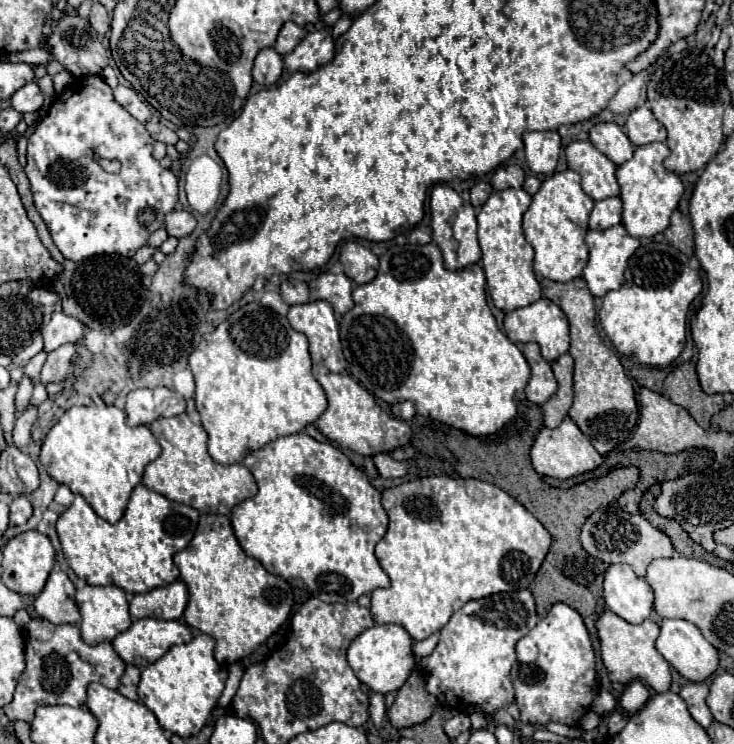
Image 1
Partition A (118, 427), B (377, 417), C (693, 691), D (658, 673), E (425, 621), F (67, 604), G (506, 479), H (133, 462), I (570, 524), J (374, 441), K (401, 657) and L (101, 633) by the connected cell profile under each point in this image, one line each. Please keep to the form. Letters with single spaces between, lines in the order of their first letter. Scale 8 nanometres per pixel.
A H
B J
C
D
E
F
G I
K
L

